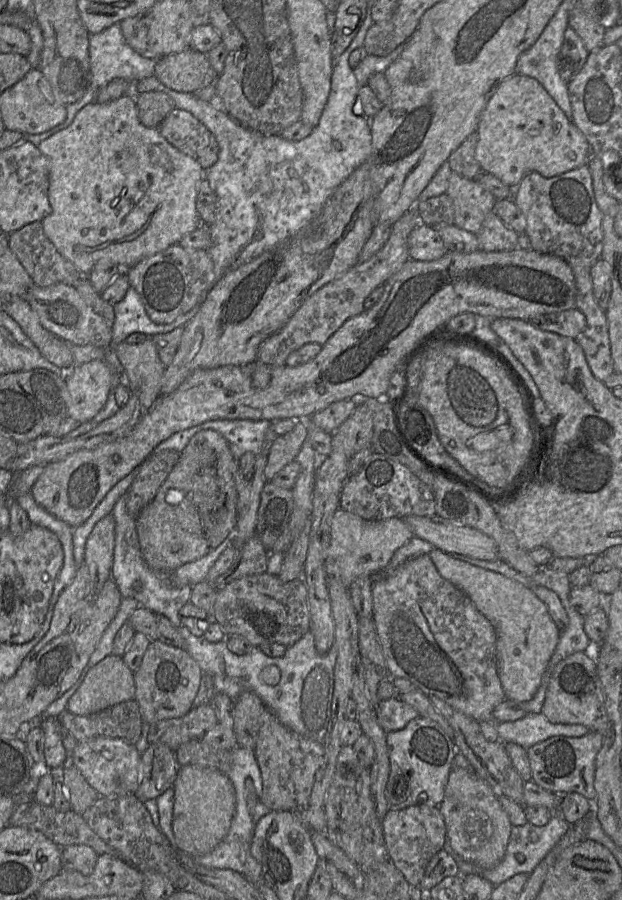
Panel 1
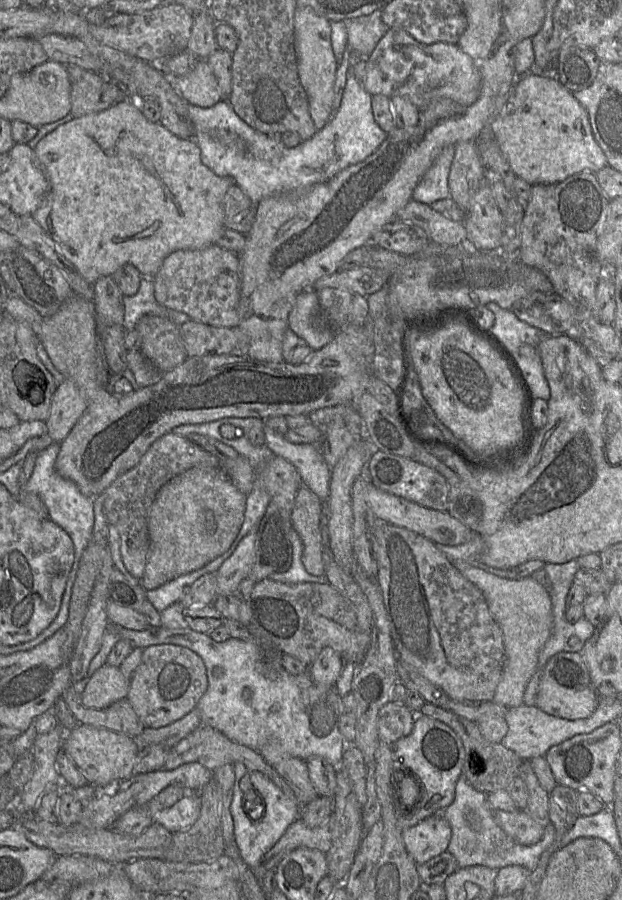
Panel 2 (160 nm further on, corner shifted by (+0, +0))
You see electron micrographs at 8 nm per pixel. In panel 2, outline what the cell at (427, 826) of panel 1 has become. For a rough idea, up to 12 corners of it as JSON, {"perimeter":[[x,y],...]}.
{"perimeter":[[442,813],[402,832],[418,864],[447,851],[451,827]]}

